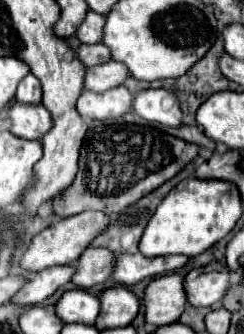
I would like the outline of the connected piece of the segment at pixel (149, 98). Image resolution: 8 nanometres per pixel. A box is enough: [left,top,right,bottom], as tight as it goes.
[133,89,183,127]

